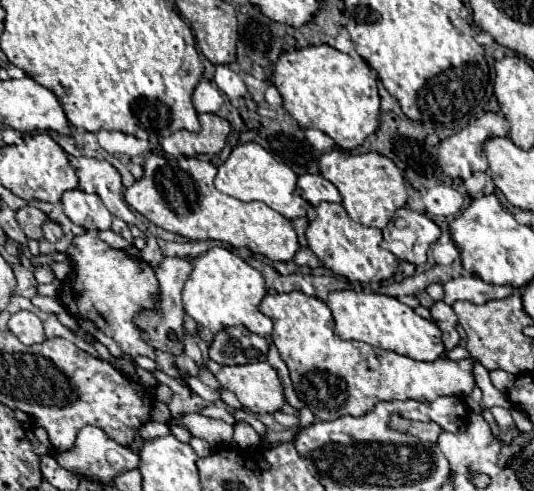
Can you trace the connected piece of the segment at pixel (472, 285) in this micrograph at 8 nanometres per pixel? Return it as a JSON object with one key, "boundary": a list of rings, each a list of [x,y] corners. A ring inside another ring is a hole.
{"boundary":[[[457,277],[445,283],[445,303],[453,305],[455,301],[469,301],[475,305],[483,305],[489,299],[503,299],[517,289],[513,287],[497,287],[481,281],[479,277]]]}

